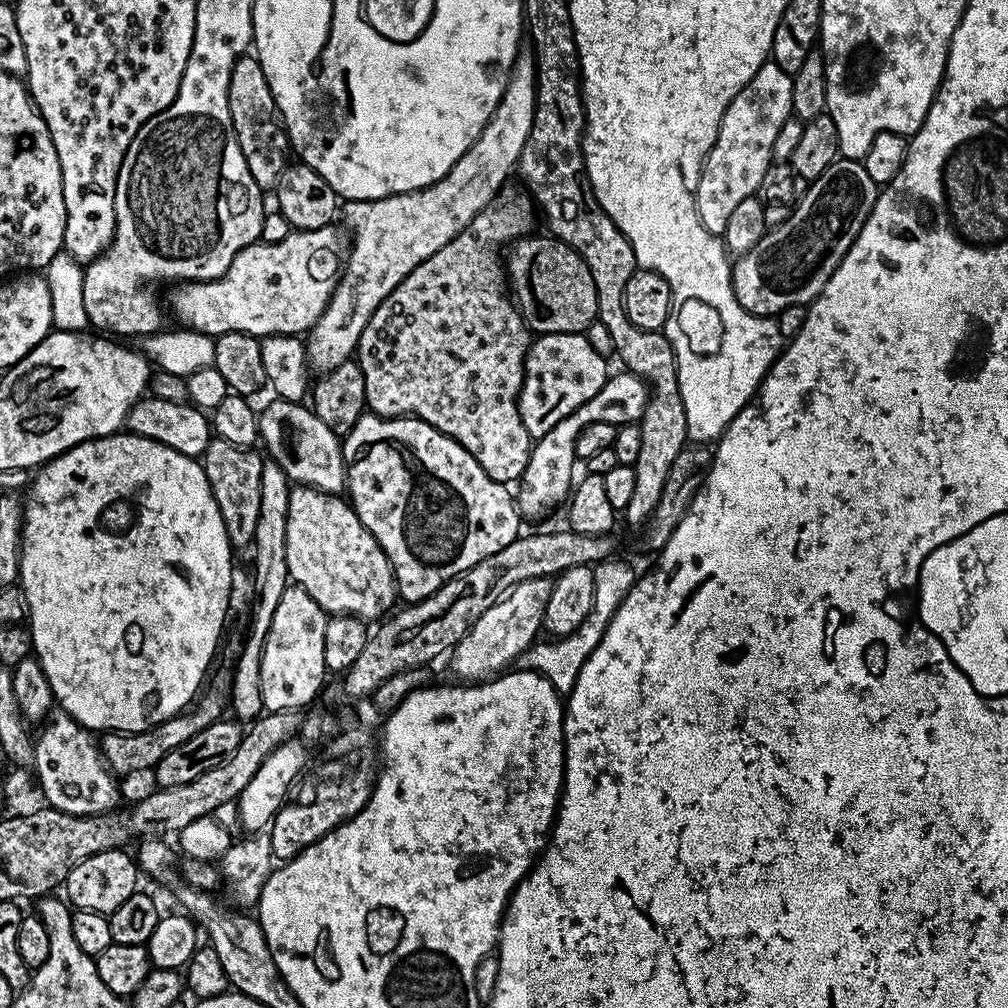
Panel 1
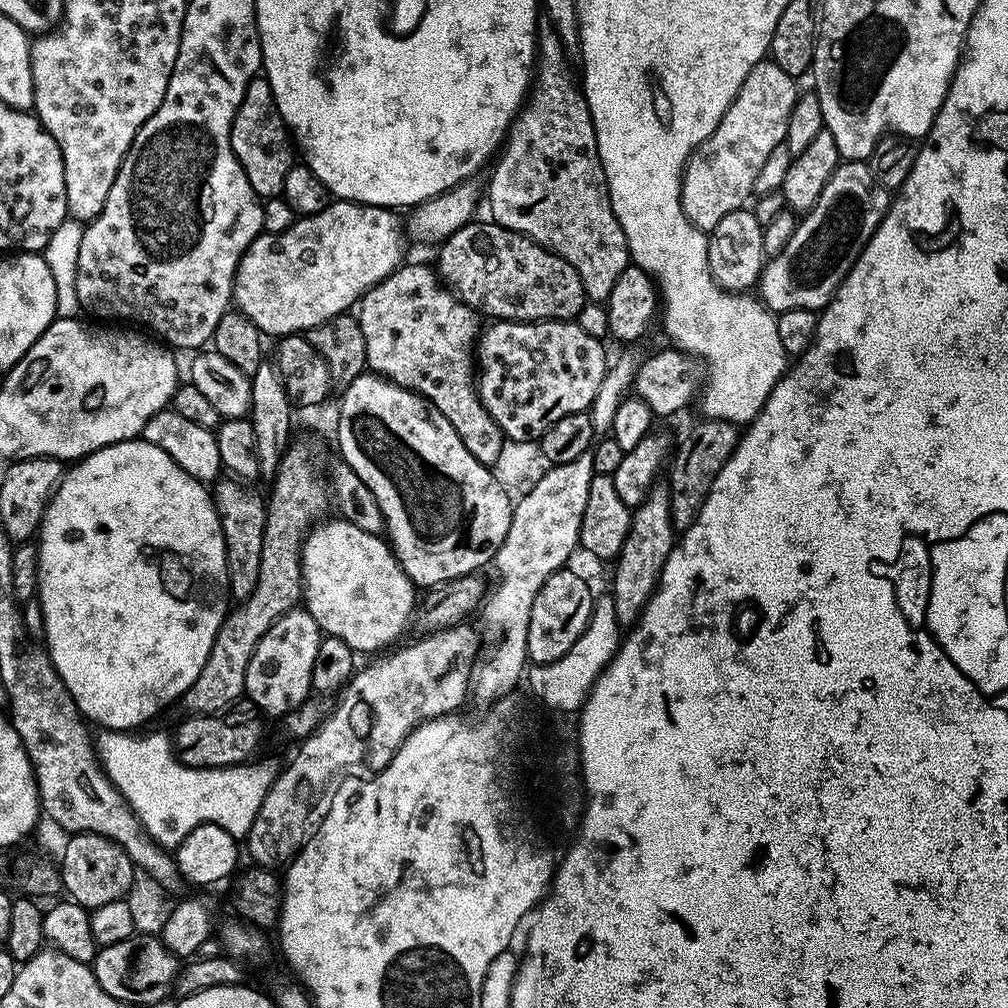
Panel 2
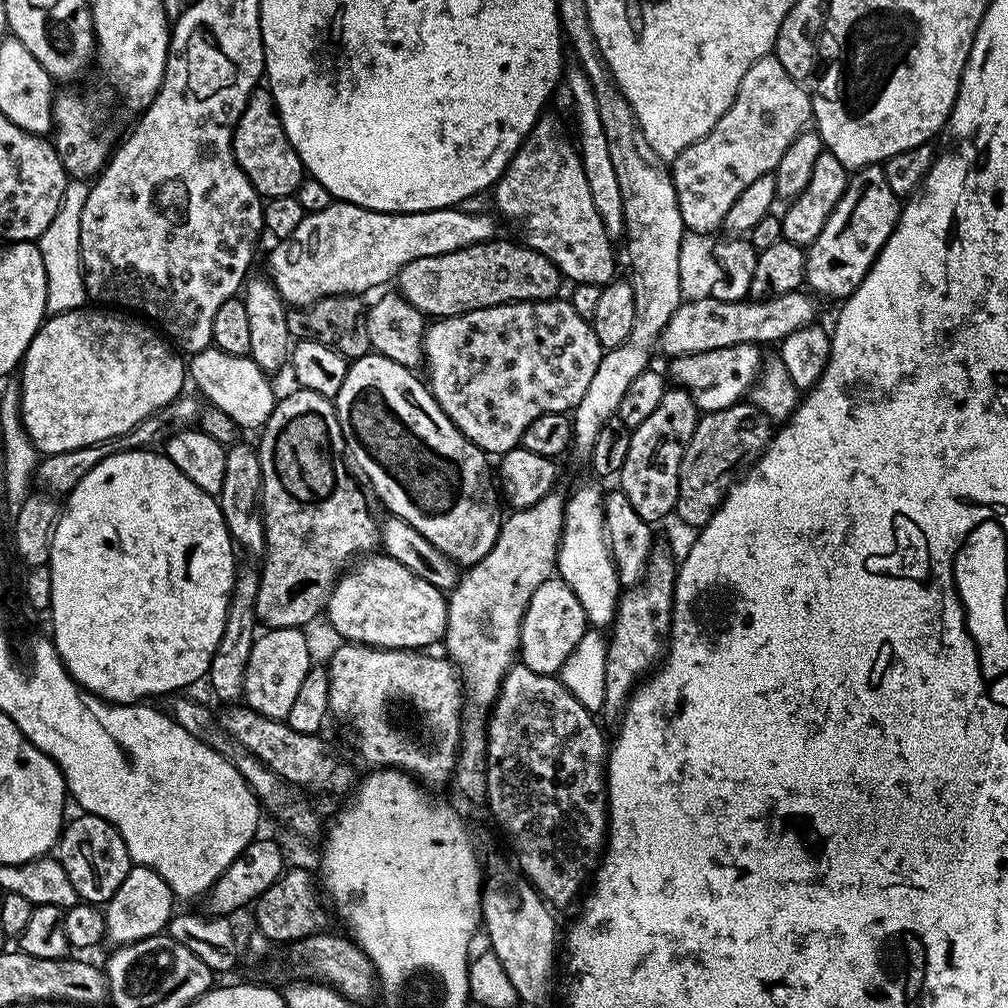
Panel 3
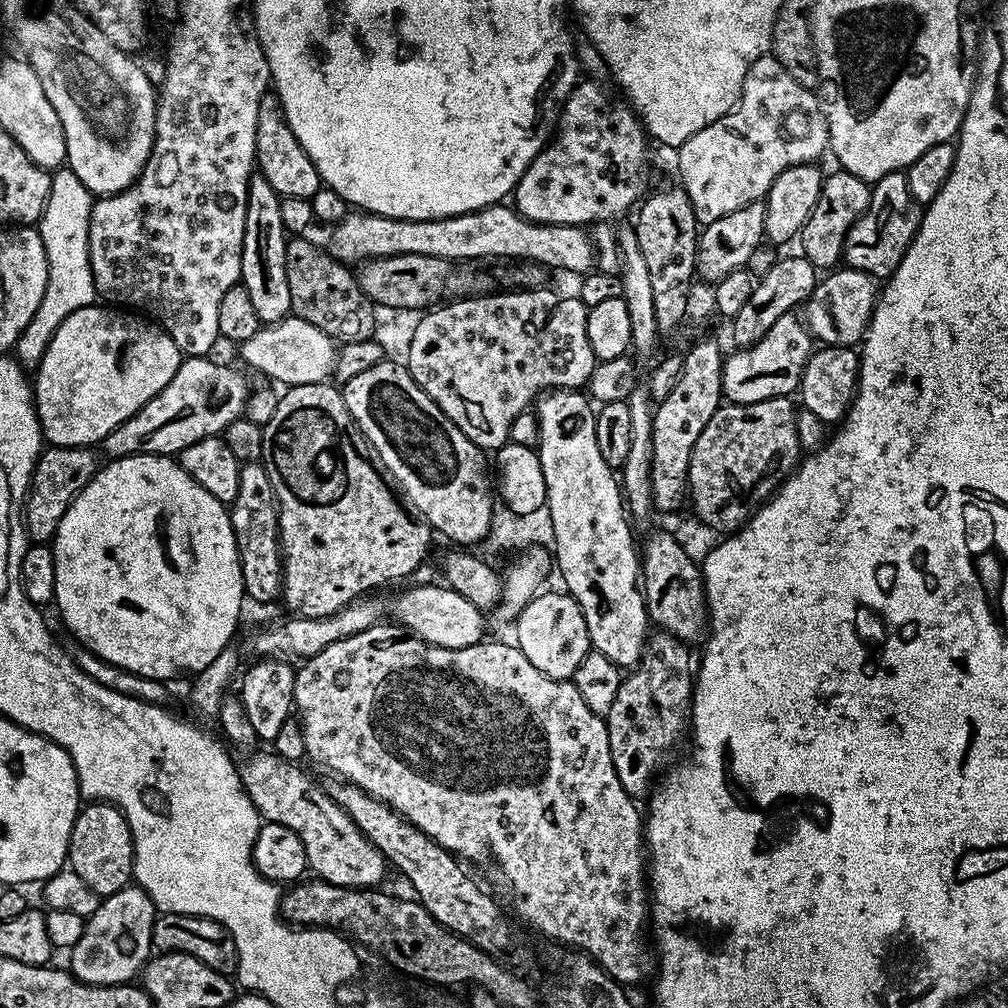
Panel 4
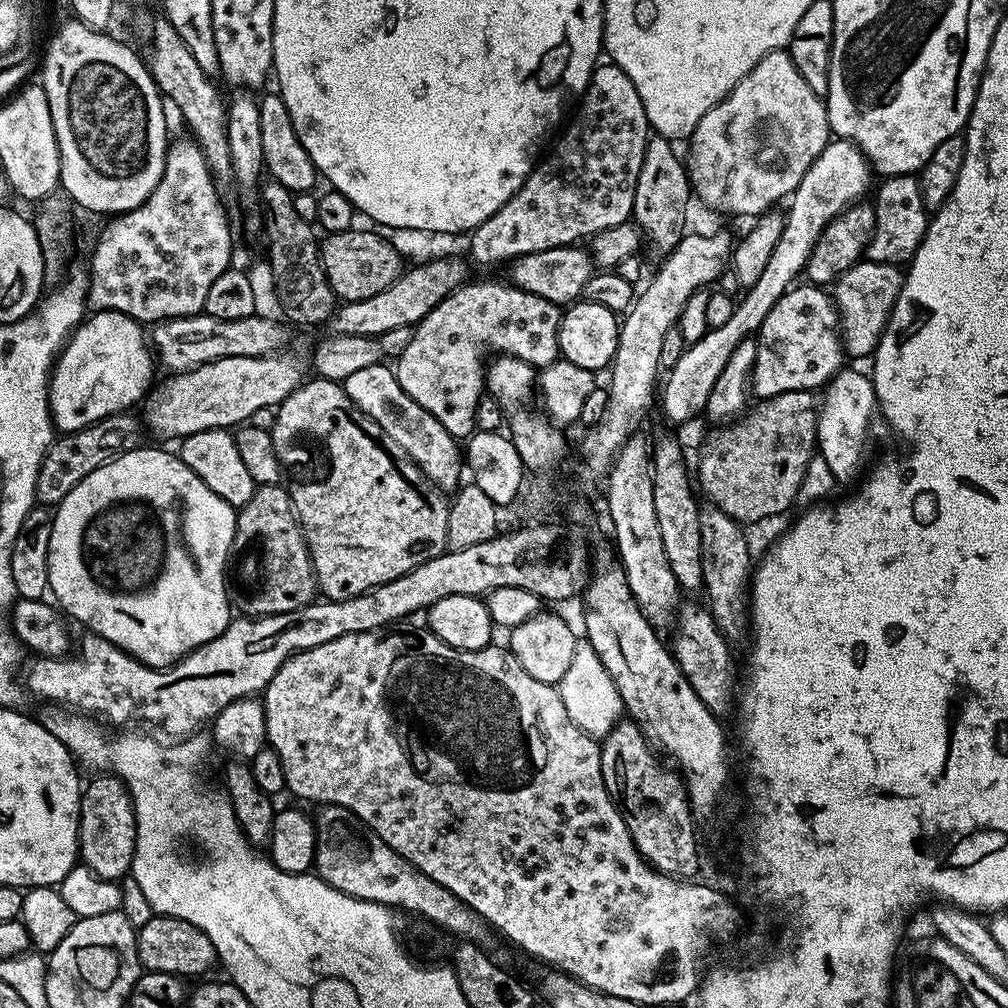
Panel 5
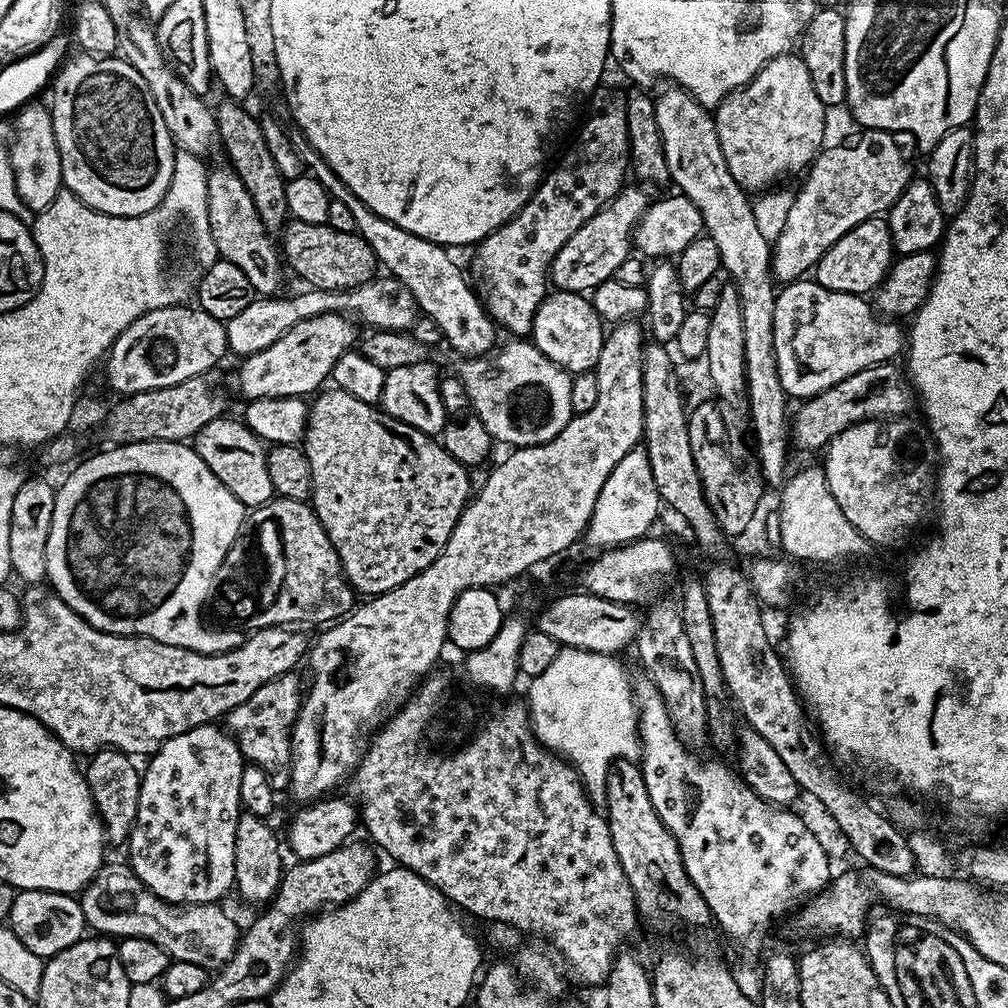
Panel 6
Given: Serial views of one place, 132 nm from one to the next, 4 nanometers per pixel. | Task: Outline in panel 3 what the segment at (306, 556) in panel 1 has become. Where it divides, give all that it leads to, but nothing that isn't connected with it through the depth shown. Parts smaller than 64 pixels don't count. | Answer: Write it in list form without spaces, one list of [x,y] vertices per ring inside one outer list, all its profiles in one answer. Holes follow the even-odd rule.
[[[368,554],[359,561],[360,565],[351,572],[345,571],[337,579],[326,605],[326,617],[332,628],[345,641],[371,644],[374,648],[427,649],[427,644],[443,641],[448,621],[448,601],[445,593],[430,582],[418,578],[409,568],[402,566],[386,554]]]

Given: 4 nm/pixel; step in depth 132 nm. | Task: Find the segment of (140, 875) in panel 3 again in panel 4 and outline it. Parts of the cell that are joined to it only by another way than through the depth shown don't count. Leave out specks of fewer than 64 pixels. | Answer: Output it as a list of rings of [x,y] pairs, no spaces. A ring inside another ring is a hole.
[[[129,884],[103,897],[98,910],[87,917],[82,936],[70,950],[72,975],[83,984],[127,984],[135,981],[153,951],[152,930],[157,915],[153,900],[137,884]]]

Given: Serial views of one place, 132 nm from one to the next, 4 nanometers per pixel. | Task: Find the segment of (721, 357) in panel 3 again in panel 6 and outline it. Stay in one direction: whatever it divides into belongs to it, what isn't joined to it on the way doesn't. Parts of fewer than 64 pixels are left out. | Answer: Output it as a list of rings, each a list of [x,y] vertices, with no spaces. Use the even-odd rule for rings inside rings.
[[[801,278],[785,283],[776,292],[773,316],[773,348],[777,359],[778,378],[782,390],[788,398],[797,396],[803,402],[810,396],[818,395],[822,390],[830,390],[838,382],[866,370],[872,364],[887,364],[895,361],[896,355],[906,348],[906,332],[899,328],[897,321],[885,318],[875,311],[864,296],[842,294],[838,290],[826,290],[826,286],[816,283],[812,278]]]

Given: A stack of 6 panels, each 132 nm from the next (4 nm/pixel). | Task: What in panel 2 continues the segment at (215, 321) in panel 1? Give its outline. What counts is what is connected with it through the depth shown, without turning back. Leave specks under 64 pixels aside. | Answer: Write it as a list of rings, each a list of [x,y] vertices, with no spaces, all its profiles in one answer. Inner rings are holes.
[[[337,199],[335,202],[327,204],[318,214],[299,217],[296,223],[290,225],[284,232],[264,232],[256,236],[254,242],[250,242],[250,246],[245,250],[244,256],[240,259],[240,264],[236,268],[236,277],[232,283],[232,298],[235,307],[242,314],[246,314],[246,318],[250,318],[254,322],[254,326],[260,328],[261,333],[267,334],[269,337],[272,335],[273,338],[304,334],[307,333],[308,329],[318,326],[330,318],[345,315],[351,309],[348,307],[352,303],[353,307],[363,297],[364,293],[405,263],[404,240],[406,241],[406,228],[401,217],[399,220],[396,216],[399,215],[391,208],[379,208],[373,204],[356,204],[352,200]]]

